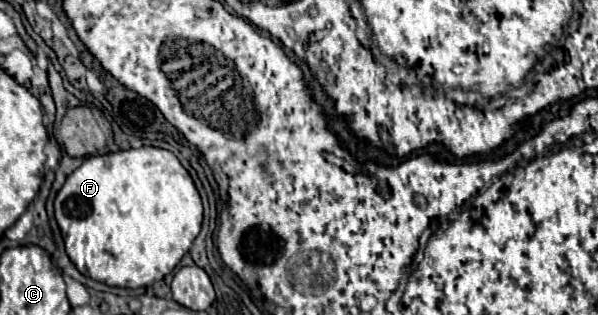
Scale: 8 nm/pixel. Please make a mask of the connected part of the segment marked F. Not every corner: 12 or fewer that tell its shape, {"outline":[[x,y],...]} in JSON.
{"outline":[[165,149],[87,157],[55,197],[73,265],[149,287],[201,231]]}

